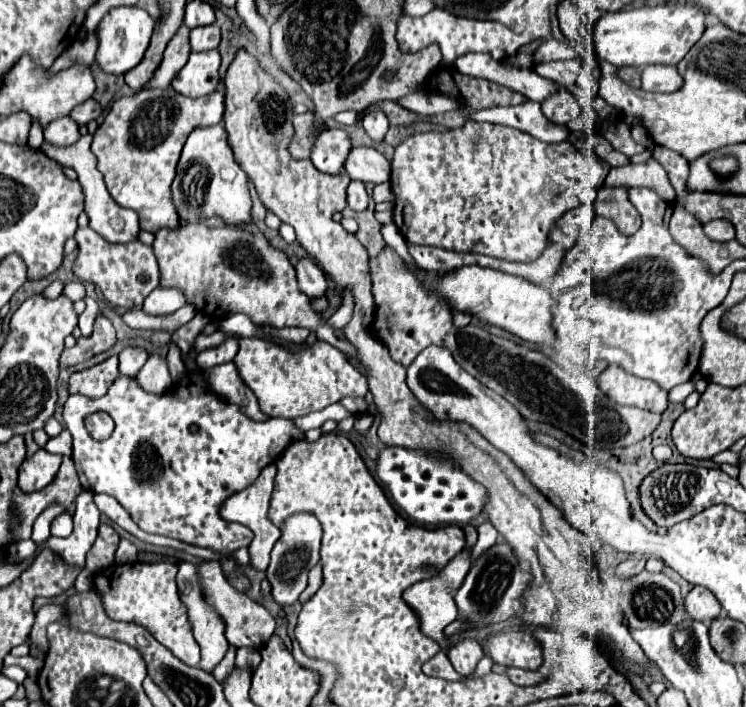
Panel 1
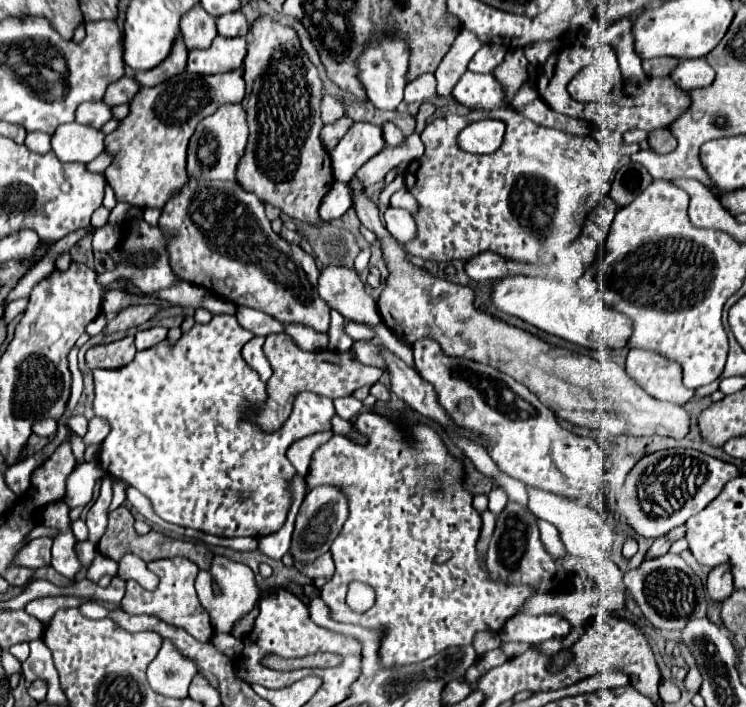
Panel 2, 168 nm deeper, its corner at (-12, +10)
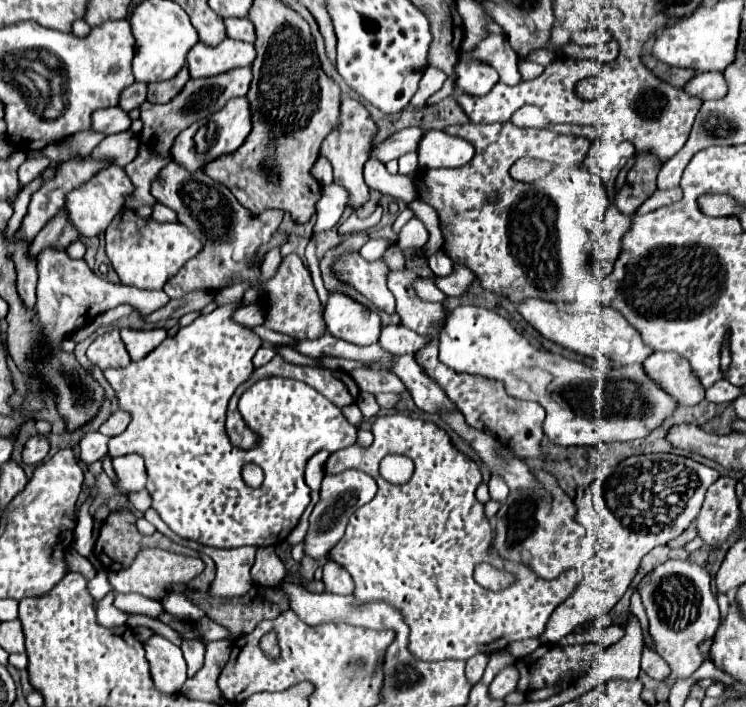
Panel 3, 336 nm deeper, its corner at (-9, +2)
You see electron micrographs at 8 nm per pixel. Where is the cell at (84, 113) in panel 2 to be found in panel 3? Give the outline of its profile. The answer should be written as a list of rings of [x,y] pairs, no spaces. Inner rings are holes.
[[[117,106],[103,108],[91,114],[91,130],[107,134],[107,136],[129,130],[129,124],[131,124],[131,118],[127,116],[127,112],[123,112]]]

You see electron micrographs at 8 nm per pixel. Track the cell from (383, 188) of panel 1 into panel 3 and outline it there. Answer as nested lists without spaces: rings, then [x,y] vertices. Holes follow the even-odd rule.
[[[413,216],[413,218],[403,226],[403,230],[399,232],[399,242],[397,242],[397,246],[399,246],[401,250],[405,250],[405,248],[423,248],[423,244],[427,242],[427,238],[429,238],[427,228],[423,226],[423,222],[421,222],[417,216]]]

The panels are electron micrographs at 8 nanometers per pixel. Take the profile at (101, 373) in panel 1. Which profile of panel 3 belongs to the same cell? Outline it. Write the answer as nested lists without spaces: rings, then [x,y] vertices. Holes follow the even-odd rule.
[[[109,330],[107,334],[99,336],[89,348],[87,348],[87,358],[99,366],[101,370],[107,368],[123,368],[131,362],[129,352],[119,336],[119,330]]]

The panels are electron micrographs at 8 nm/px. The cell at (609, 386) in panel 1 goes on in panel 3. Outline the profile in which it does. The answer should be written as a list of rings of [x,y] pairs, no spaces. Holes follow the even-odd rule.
[[[653,352],[645,358],[643,370],[661,390],[675,398],[677,406],[695,406],[705,398],[705,390],[697,384],[689,362],[673,352]]]

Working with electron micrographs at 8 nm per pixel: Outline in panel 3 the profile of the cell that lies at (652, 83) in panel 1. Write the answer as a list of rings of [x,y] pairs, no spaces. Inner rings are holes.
[[[697,72],[683,90],[691,96],[697,96],[701,100],[717,100],[719,96],[725,96],[727,84],[721,72]]]

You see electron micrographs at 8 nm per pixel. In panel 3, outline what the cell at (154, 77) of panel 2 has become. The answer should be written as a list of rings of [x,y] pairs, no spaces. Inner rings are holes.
[[[181,68],[181,72],[177,72],[177,76],[173,76],[171,80],[159,82],[159,84],[149,84],[147,86],[147,100],[149,102],[163,102],[163,100],[171,100],[189,80],[189,72],[187,68]]]

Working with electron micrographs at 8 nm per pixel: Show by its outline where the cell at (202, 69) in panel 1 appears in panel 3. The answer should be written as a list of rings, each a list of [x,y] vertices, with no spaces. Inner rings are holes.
[[[225,38],[221,44],[213,48],[197,42],[187,54],[191,78],[217,76],[231,68],[251,66],[253,60],[255,60],[253,44],[245,44],[245,42],[237,42],[229,38]]]

